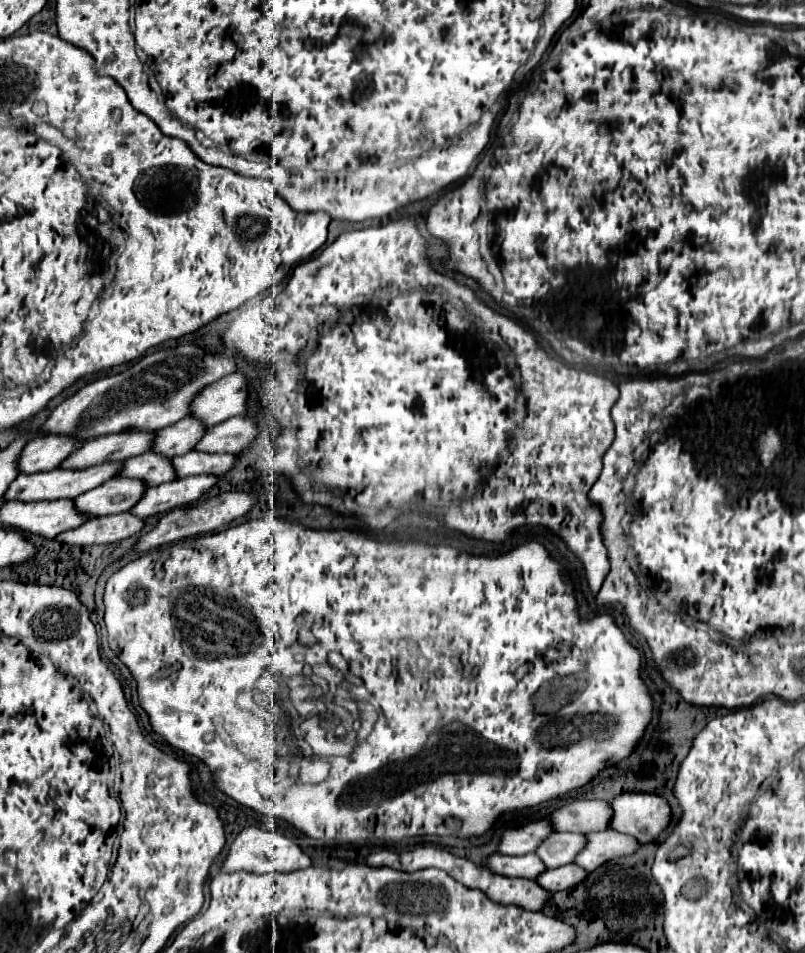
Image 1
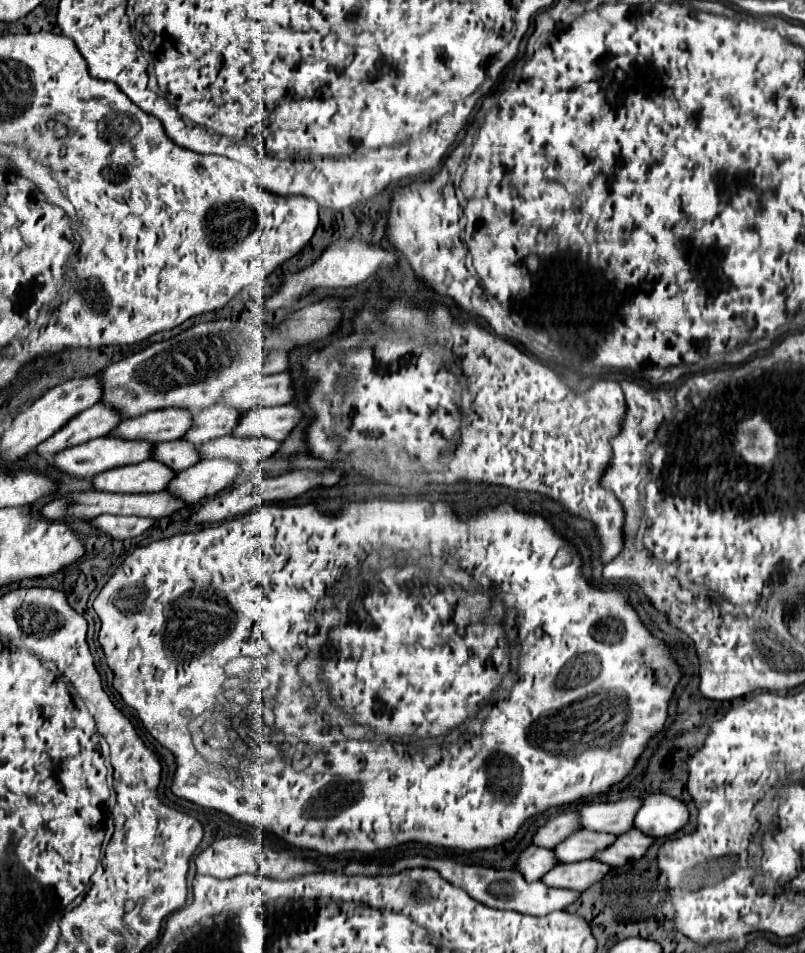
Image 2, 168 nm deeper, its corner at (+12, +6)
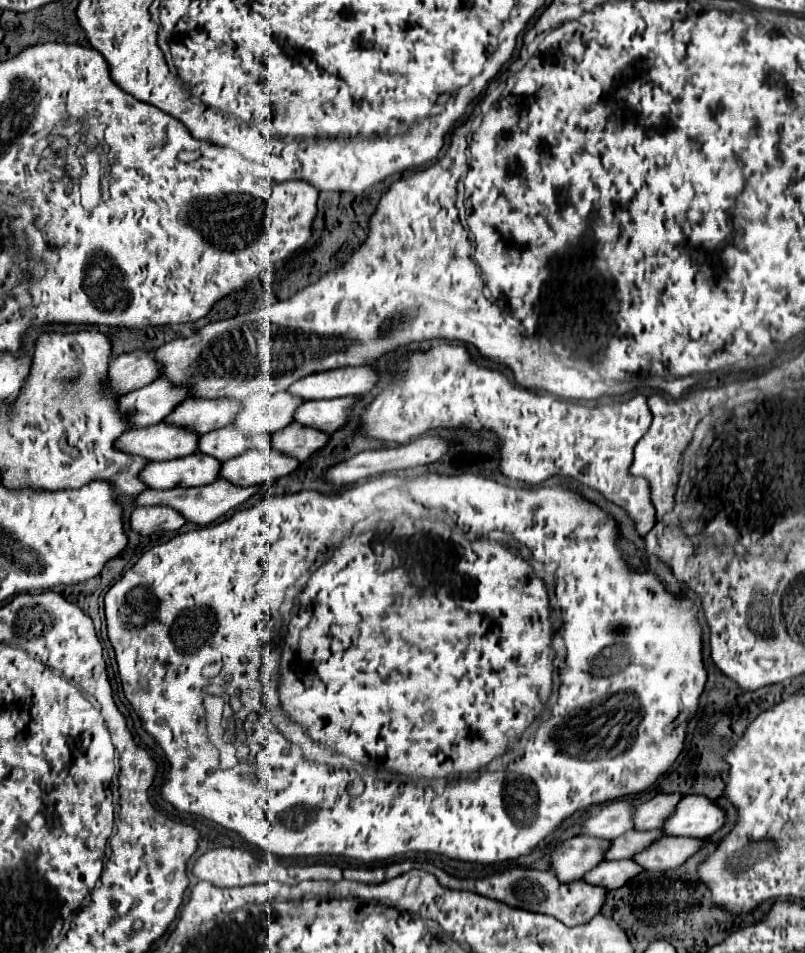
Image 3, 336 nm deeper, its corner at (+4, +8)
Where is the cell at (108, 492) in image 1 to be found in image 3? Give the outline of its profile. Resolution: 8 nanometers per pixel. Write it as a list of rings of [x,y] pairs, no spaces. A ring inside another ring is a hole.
[[[192,454],[166,462],[150,462],[142,470],[142,480],[156,490],[206,486],[220,478],[220,466],[222,462],[208,454]]]

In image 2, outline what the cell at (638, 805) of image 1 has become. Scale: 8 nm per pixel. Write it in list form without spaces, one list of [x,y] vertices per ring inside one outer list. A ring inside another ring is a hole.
[[[644,794],[642,806],[634,816],[634,828],[638,828],[640,832],[644,832],[646,836],[652,836],[652,838],[670,836],[670,834],[678,832],[686,822],[688,822],[686,804],[680,802],[678,798],[672,798],[672,796],[666,796],[666,794]]]

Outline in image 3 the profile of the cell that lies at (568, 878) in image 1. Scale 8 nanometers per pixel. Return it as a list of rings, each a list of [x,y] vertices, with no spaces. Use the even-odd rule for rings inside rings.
[[[618,860],[618,862],[602,862],[594,870],[590,870],[584,880],[596,886],[604,886],[608,890],[622,888],[628,880],[644,872],[642,866],[638,866],[634,860]]]

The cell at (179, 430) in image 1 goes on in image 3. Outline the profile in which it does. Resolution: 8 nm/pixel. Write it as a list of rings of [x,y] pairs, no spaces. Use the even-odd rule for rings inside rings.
[[[280,392],[270,398],[246,398],[244,410],[240,410],[240,418],[232,426],[248,434],[262,434],[264,430],[276,432],[294,422],[294,414],[304,402],[304,398],[290,392]]]

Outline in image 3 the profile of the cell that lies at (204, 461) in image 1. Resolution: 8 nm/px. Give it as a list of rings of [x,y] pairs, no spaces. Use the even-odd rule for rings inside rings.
[[[290,424],[284,430],[272,434],[272,442],[276,450],[304,462],[312,454],[322,450],[330,442],[330,436],[328,432],[322,432],[318,428],[310,428],[304,424]]]

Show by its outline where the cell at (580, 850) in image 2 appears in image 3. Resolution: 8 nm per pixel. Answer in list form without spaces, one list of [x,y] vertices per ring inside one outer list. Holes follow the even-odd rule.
[[[630,830],[628,834],[622,834],[620,838],[614,838],[608,852],[606,860],[624,860],[624,858],[634,858],[638,852],[646,850],[656,838],[662,838],[662,830],[650,830],[650,832],[640,832],[640,830]]]

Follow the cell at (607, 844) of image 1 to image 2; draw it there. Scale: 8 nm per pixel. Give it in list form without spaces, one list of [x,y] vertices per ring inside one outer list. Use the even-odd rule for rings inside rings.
[[[632,828],[616,838],[614,844],[594,854],[594,860],[604,862],[608,866],[624,866],[628,860],[638,860],[652,846],[654,838],[644,836],[640,830]]]

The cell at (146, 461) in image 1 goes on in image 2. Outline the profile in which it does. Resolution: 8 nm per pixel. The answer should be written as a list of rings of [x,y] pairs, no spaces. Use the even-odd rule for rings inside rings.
[[[174,440],[174,442],[160,442],[152,448],[152,460],[158,460],[166,464],[170,470],[180,472],[184,468],[190,468],[200,460],[196,456],[196,446],[188,444],[186,440]]]

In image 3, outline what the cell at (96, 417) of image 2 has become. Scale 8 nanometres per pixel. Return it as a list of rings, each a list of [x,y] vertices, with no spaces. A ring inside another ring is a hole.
[[[162,376],[150,386],[132,390],[122,396],[120,408],[130,416],[130,422],[134,422],[138,428],[144,428],[162,422],[176,406],[190,398],[192,392],[188,386],[172,384],[168,378]]]

